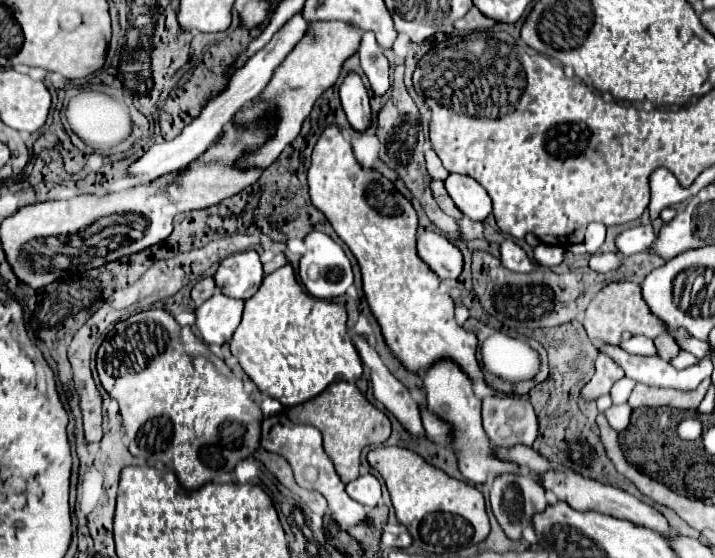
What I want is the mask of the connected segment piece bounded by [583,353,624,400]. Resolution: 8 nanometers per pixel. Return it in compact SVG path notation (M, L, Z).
M599 353L597 364L595 364L595 374L585 384L583 396L587 400L591 400L591 398L599 398L601 394L609 394L611 386L623 377L624 372L622 368L618 364L615 364L606 354Z

